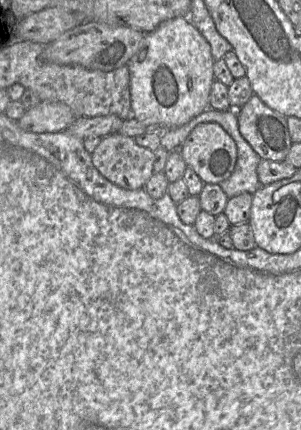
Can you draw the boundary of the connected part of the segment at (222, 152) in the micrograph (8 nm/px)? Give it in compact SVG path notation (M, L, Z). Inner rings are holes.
M206 122L197 125L180 147L186 165L191 167L204 184L219 184L233 172L237 161L237 147L231 136L218 124Z

